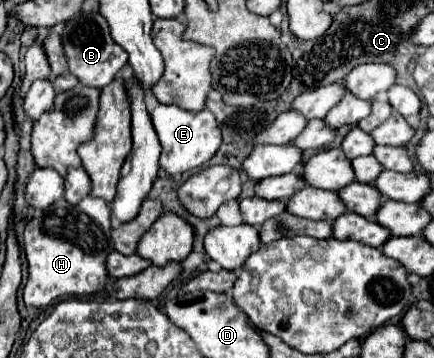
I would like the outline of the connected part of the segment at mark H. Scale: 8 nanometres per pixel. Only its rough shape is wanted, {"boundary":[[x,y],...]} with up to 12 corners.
{"boundary":[[108,203],[26,223],[26,307],[94,295],[114,249]]}

